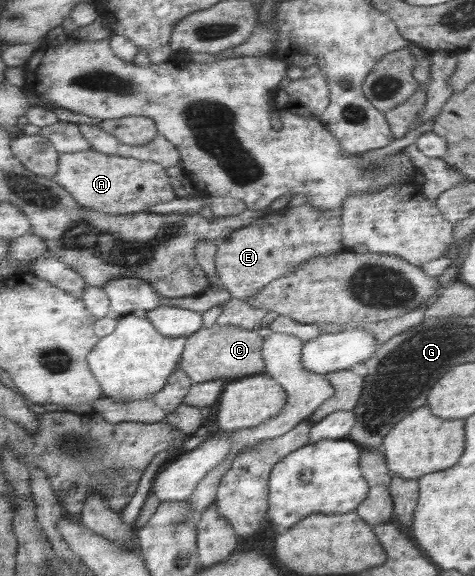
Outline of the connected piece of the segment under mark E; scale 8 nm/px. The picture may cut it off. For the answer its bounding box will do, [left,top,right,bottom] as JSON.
[215,203,346,302]

